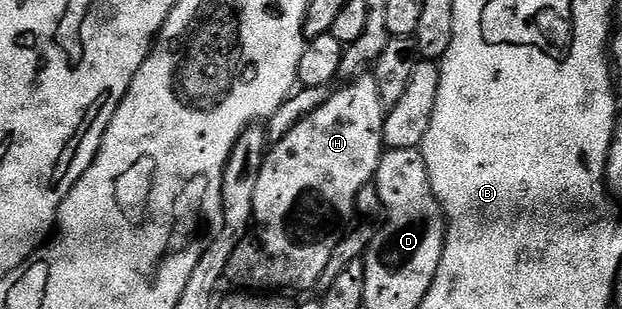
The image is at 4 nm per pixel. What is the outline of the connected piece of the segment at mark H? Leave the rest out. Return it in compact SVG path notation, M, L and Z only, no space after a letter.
M364 72L358 78L344 81L342 85L340 90L332 89L320 106L300 118L298 124L280 142L268 149L257 176L257 188L253 192L252 224L245 240L237 244L233 260L229 260L226 281L235 285L232 287L247 292L311 292L314 291L321 272L325 272L325 267L329 265L333 248L337 248L343 239L344 229L355 214L357 192L372 185L385 153L385 107L377 92L374 73Z

